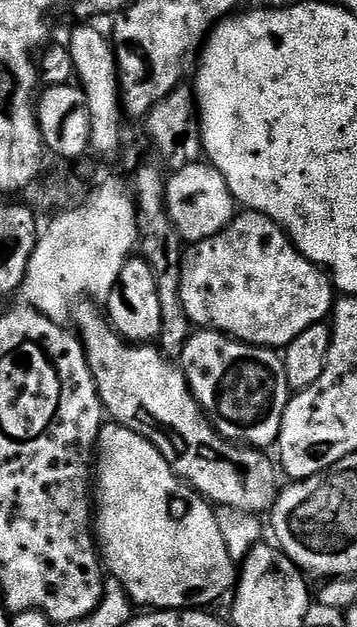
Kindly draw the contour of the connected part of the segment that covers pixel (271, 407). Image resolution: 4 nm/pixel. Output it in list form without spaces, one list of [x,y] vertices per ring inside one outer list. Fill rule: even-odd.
[[[202,328],[194,333],[198,334],[182,342],[180,369],[211,424],[229,442],[255,448],[273,447],[292,397],[285,357],[277,349],[250,346],[217,330]]]

